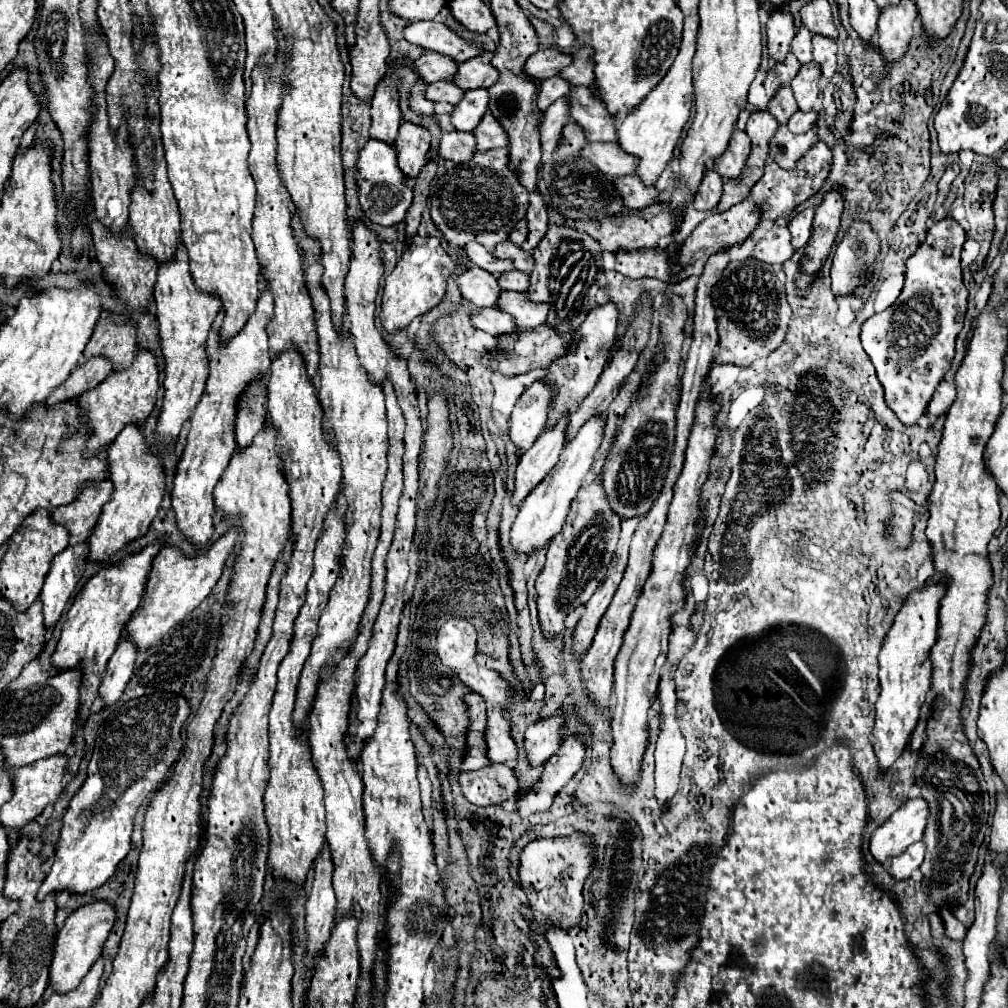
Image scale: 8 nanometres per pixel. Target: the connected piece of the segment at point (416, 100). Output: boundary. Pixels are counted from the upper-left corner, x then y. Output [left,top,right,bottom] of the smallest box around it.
[408,83,434,115]

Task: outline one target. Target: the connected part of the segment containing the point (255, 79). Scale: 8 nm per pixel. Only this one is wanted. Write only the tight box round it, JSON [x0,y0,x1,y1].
[246,55,318,379]

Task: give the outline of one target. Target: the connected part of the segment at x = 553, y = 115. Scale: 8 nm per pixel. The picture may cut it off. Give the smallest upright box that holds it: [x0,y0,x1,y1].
[540,97,568,155]

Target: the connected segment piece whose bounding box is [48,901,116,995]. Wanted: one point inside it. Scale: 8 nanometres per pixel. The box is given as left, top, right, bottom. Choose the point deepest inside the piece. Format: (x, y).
(80, 941)

